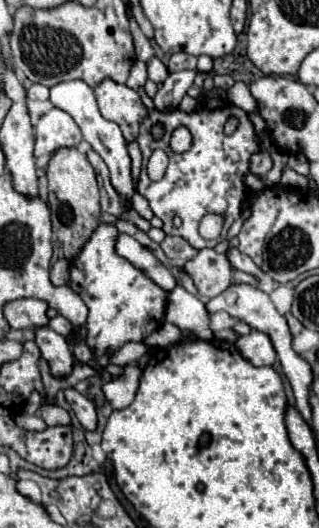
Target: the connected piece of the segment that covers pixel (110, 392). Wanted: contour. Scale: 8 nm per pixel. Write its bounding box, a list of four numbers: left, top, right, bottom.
[102,363,142,409]

